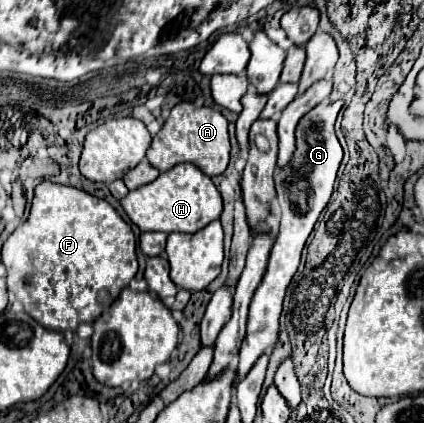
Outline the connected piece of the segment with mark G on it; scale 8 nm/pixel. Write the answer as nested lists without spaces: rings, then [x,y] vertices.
[[[342,100],[330,102],[330,104],[322,102],[316,108],[312,108],[312,112],[308,112],[296,128],[296,144],[298,146],[296,146],[296,156],[292,156],[292,164],[288,164],[288,168],[276,168],[276,172],[274,172],[278,204],[282,210],[282,222],[280,222],[276,242],[270,250],[266,274],[264,274],[264,278],[262,278],[260,286],[256,288],[252,302],[250,302],[248,328],[246,328],[246,336],[244,336],[242,348],[240,348],[240,360],[238,360],[238,368],[236,368],[234,386],[238,386],[240,380],[244,380],[244,376],[252,370],[252,366],[256,364],[256,360],[262,354],[266,354],[270,348],[274,348],[278,344],[280,314],[282,314],[282,302],[286,296],[286,288],[298,270],[302,248],[304,248],[320,212],[326,208],[326,204],[330,200],[336,172],[338,172],[338,166],[342,160],[342,146],[334,134],[334,122],[336,122],[336,116],[338,116],[342,104],[344,104]]]

